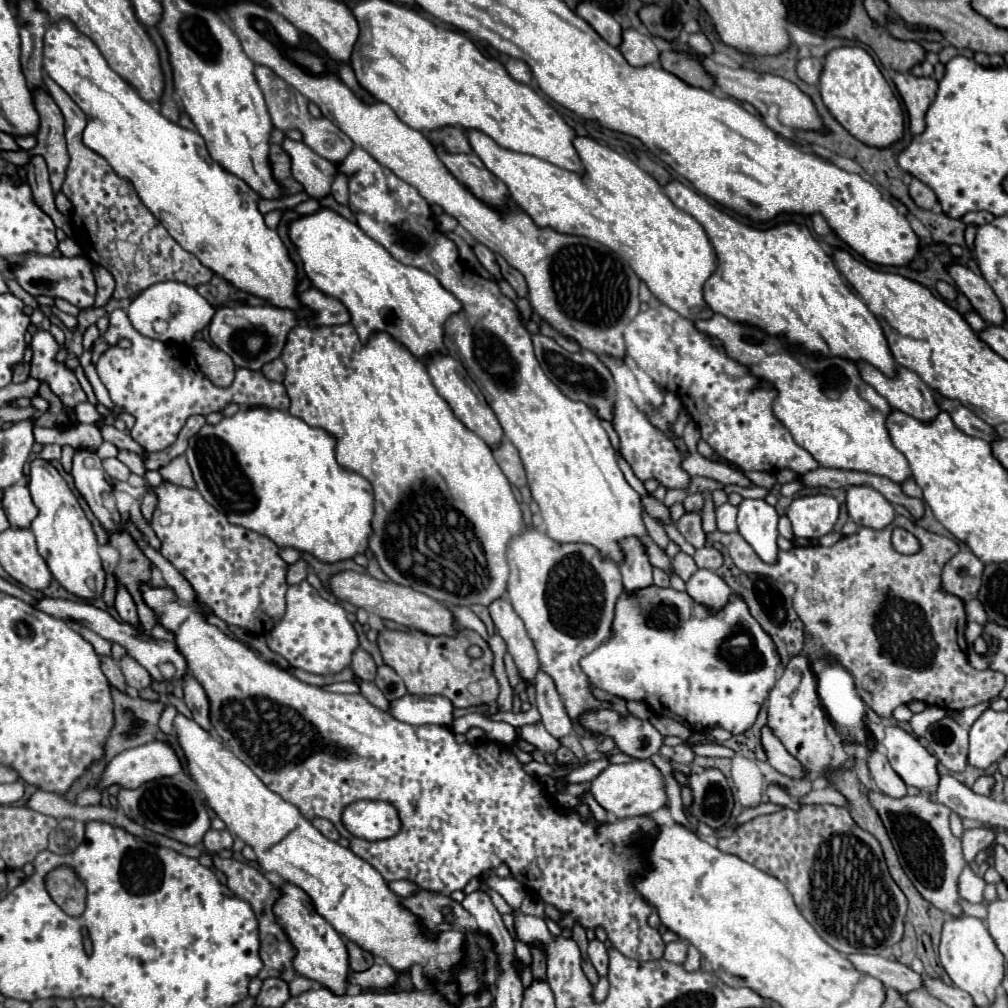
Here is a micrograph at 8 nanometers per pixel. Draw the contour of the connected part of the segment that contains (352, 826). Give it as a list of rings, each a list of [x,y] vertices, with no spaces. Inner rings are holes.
[[[360,800],[346,808],[344,826],[354,836],[374,842],[394,836],[400,830],[400,820],[392,804]]]

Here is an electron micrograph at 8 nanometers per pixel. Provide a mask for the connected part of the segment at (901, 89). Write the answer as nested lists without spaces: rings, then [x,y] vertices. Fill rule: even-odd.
[[[910,72],[904,74],[896,74],[894,78],[896,90],[902,96],[908,116],[910,116],[910,132],[912,134],[922,134],[926,128],[926,112],[928,106],[932,104],[934,96],[936,96],[936,88],[938,82],[934,78],[918,78],[912,76]]]

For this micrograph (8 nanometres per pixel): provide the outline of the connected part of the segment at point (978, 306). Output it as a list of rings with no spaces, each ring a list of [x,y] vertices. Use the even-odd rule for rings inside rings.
[[[954,264],[948,268],[952,280],[960,288],[960,292],[970,300],[974,312],[988,324],[1002,326],[1004,324],[1004,312],[1000,306],[1000,300],[994,296],[988,282],[984,282],[982,276],[976,276],[966,266]]]

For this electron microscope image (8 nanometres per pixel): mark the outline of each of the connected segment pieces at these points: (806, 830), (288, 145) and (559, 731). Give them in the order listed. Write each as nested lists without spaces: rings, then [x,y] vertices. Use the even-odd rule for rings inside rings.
[[[802,804],[798,810],[782,808],[774,814],[758,816],[742,824],[730,836],[718,840],[716,848],[754,864],[758,870],[784,882],[794,896],[800,914],[812,924],[824,942],[842,954],[860,954],[864,950],[866,954],[882,954],[884,948],[898,944],[904,936],[908,900],[888,872],[880,842],[856,826],[846,808],[832,804]]]
[[[286,138],[282,146],[292,158],[292,176],[304,186],[310,198],[320,200],[328,196],[330,186],[336,178],[336,166],[320,158],[316,152],[312,152],[302,142],[294,142]]]
[[[542,670],[536,676],[536,708],[542,716],[544,728],[554,738],[562,738],[572,732],[572,722],[564,710],[564,704],[558,696],[556,688],[554,688],[554,682]]]

